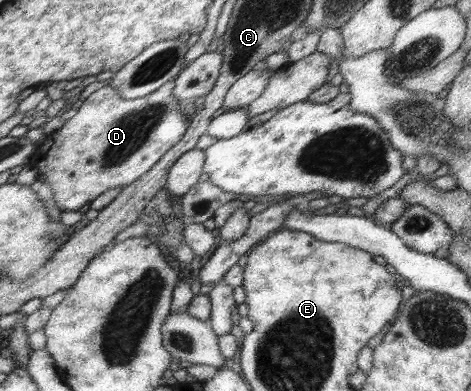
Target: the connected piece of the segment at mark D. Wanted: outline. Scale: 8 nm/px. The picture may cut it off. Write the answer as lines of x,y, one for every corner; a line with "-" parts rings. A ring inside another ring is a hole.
174,80
168,81
156,91
136,99
122,99
116,89
102,87
84,101
78,113
62,129
44,140
33,157
32,165
40,173
40,179
51,185
60,210
80,211
88,203
96,201
96,197
104,191
134,184
183,139
182,135
189,128
188,119
180,111
180,105
174,97
174,85

